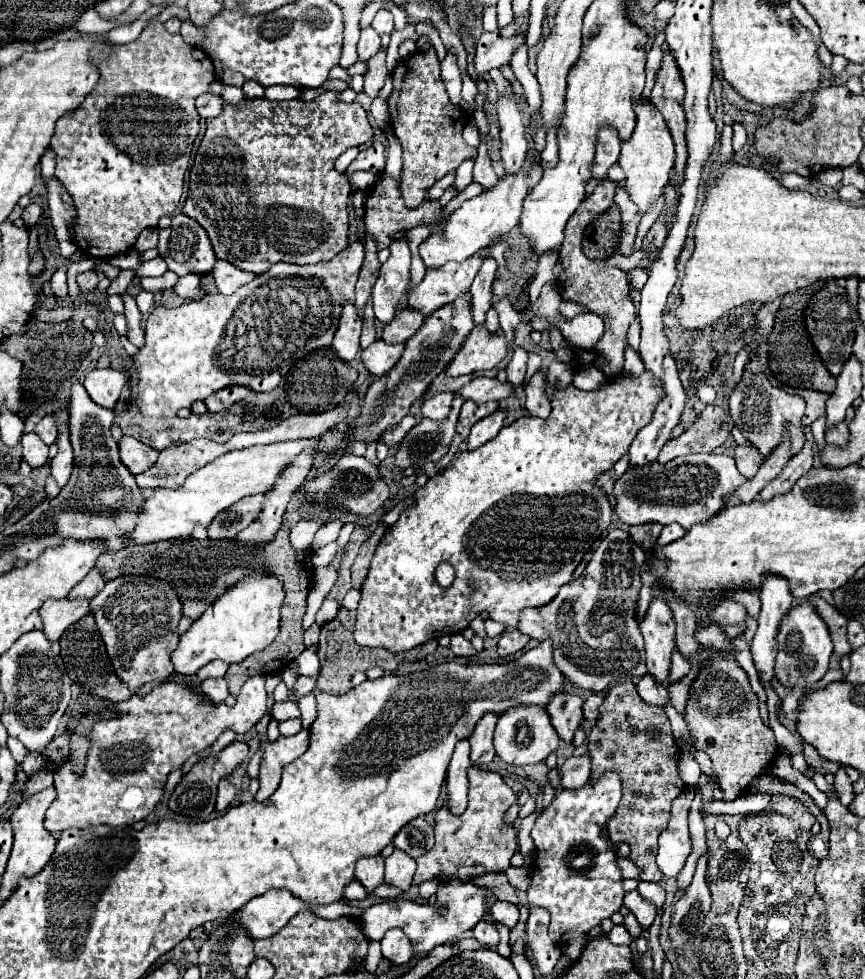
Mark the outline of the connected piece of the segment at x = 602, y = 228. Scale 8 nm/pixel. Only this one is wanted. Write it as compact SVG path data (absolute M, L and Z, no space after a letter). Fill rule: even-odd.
M611 206L609 212L601 214L587 230L583 238L583 252L589 260L605 260L613 256L621 238L621 210Z

